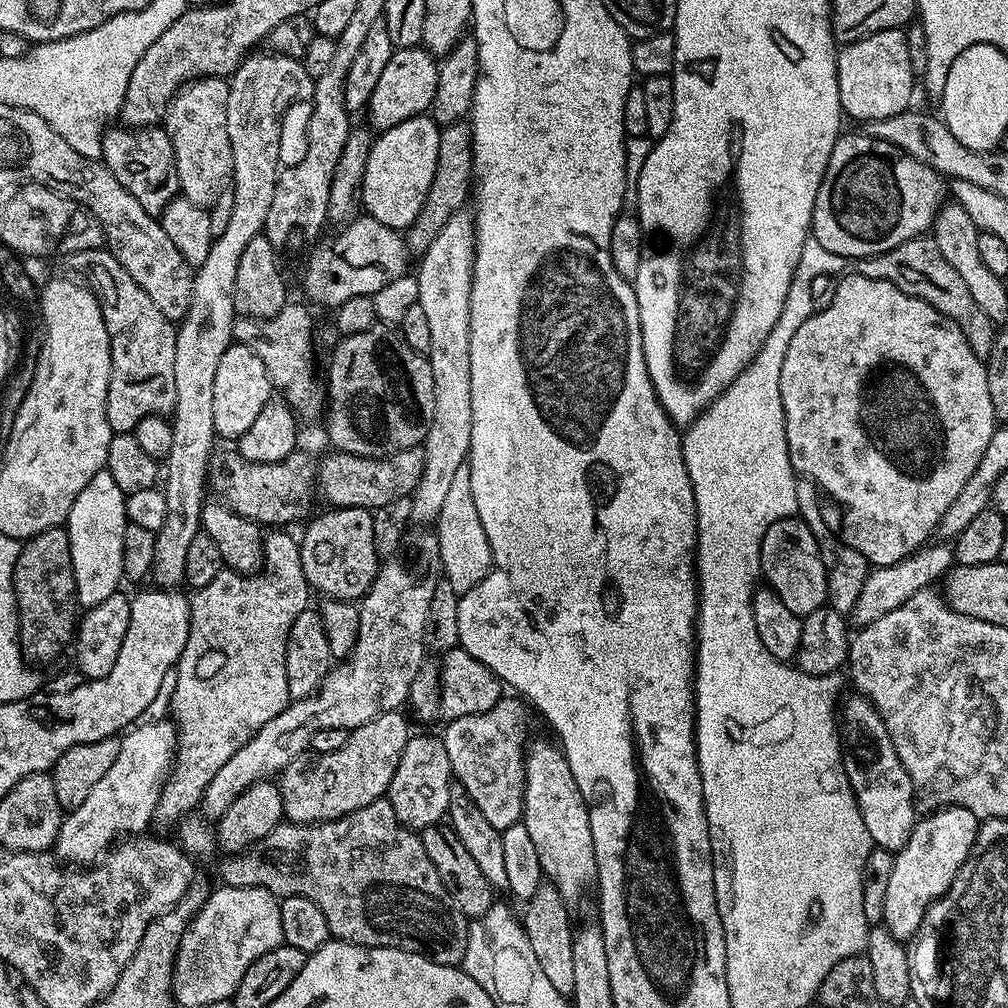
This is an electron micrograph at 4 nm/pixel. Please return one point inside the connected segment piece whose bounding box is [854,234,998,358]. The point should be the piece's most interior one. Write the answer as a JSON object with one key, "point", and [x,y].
{"point":[916,266]}

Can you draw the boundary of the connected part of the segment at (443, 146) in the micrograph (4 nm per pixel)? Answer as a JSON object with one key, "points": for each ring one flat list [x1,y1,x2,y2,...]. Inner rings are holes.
{"points":[[464,122,443,125,438,138,438,166,434,166,434,182,430,182,430,190,426,194,426,202,422,206,418,218,414,218,414,222,403,233,404,246,413,257,419,258,426,250,430,250,430,242,434,242,434,238,438,238,438,230,442,230,442,226,446,226,446,222,450,222,450,218,455,212,461,211,465,207,464,199,467,196,469,199,470,185,473,180,471,127]]}

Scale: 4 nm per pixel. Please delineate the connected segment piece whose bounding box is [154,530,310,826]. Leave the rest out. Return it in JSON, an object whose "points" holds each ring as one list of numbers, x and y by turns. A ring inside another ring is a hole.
{"points":[[272,530,272,533,267,533,264,536,264,558,262,561,262,567,259,572,251,576,242,576,239,572,229,572,227,570,222,571,218,574,218,578,214,578,214,582,210,582,210,586,193,591,190,596,190,603,192,609,190,610,190,632,186,638,186,646,182,650,180,655,180,663,176,665,174,669,174,680,176,676,176,689,172,692,172,713,170,713,171,719,174,721,176,726,176,750,174,753,174,759,172,761,172,772,168,775,168,780,162,786,160,791,160,797,158,798,158,804,156,806,156,814,154,817,155,823,160,824,172,824,172,826,179,825,180,821,184,819,185,816,195,813,197,811,200,799,204,793,204,787,210,782,210,778,214,778,214,774,218,774,218,770,222,770,222,766,226,766,226,761,232,757,238,750,242,750,242,746,246,746,246,742,250,742,250,738,254,738,254,734,258,734,258,730,262,730,262,726,266,726,266,722,270,722,270,718,278,718,278,714,282,714,282,710,288,707,290,703,290,697,288,695,288,679,286,678,286,642,288,641,288,635,290,634,290,626,294,626,294,618,298,618,298,614,302,614,308,607,308,596,310,597,310,589,308,586,308,579,306,574,302,570,302,554,300,553,300,541,294,535,291,536,291,531,288,530]]}

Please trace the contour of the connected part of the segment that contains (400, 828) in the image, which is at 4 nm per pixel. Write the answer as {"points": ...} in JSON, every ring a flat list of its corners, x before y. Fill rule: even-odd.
{"points":[[386,798,370,802,370,806,362,806,350,814,340,816,337,820,324,820,321,824,289,823,287,826,281,827,279,830,269,834,265,840,259,840,257,844,251,845,250,850,239,853,240,868,244,871,241,876,236,873,236,864,232,860,235,859,228,858,228,861,220,868,221,874,224,875,223,883,227,887,267,888,269,892,280,898,285,896,310,898,310,902,314,902,314,906,318,906,318,910,322,910,322,914,326,914,326,926,328,927,329,937,344,940,347,944,361,944,367,948,397,948,398,950,406,950,407,952,413,952,419,956,430,958,439,964,456,966,464,959,466,942,468,941,469,921,455,907,447,906,448,908,444,908,444,900,446,904,446,889,443,882,438,878,438,870,434,870,434,862,430,862,430,858,426,854,423,839,413,829,407,828,405,824,400,823,400,820,396,817,394,810,390,806,390,802]]}

